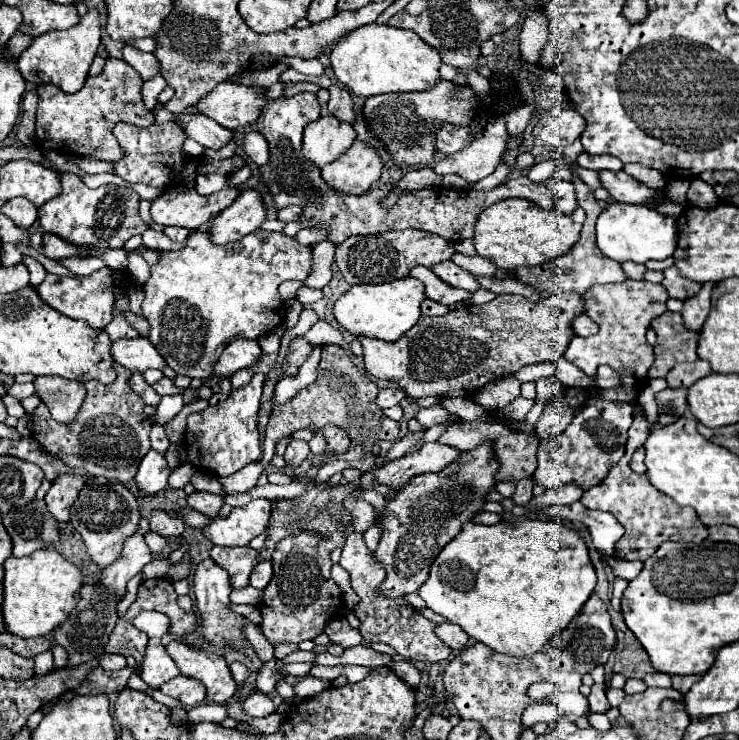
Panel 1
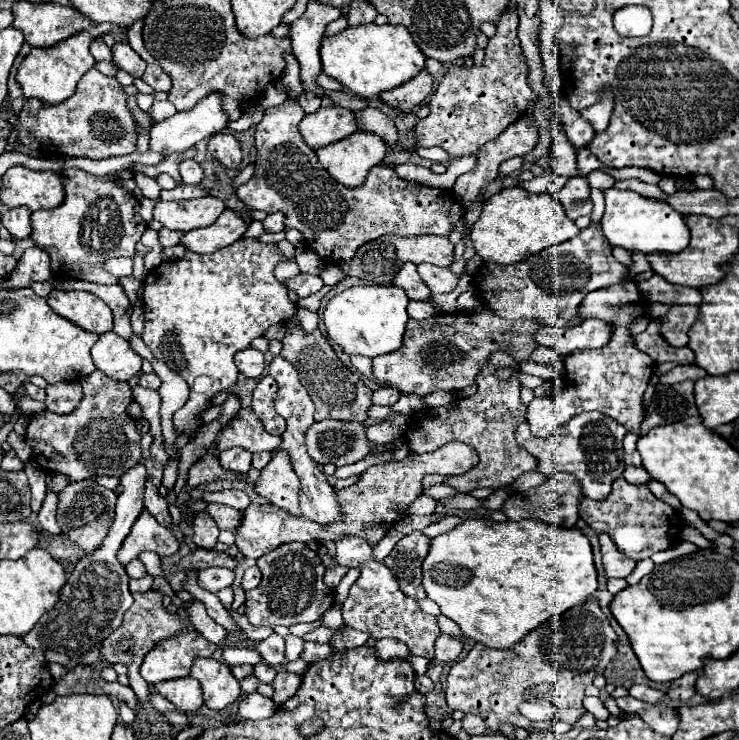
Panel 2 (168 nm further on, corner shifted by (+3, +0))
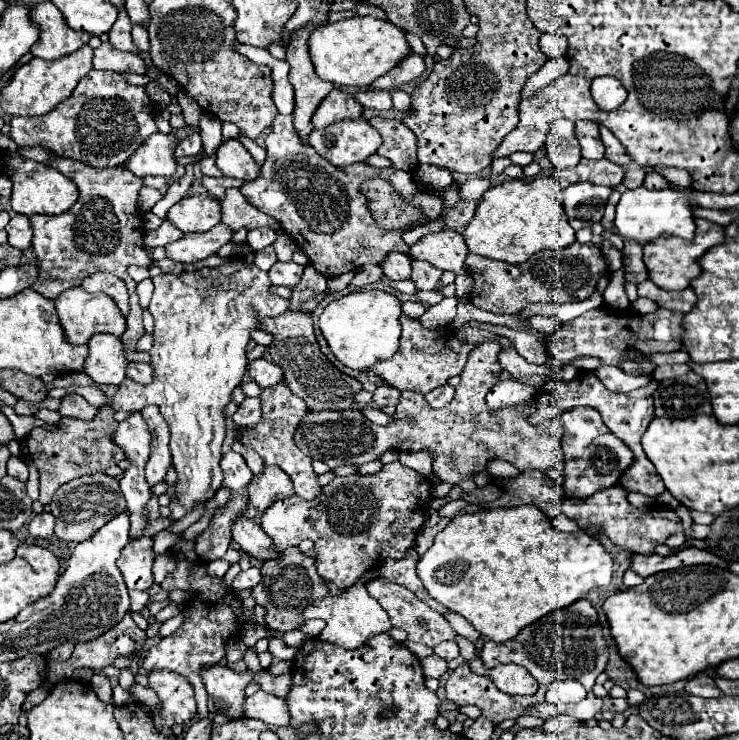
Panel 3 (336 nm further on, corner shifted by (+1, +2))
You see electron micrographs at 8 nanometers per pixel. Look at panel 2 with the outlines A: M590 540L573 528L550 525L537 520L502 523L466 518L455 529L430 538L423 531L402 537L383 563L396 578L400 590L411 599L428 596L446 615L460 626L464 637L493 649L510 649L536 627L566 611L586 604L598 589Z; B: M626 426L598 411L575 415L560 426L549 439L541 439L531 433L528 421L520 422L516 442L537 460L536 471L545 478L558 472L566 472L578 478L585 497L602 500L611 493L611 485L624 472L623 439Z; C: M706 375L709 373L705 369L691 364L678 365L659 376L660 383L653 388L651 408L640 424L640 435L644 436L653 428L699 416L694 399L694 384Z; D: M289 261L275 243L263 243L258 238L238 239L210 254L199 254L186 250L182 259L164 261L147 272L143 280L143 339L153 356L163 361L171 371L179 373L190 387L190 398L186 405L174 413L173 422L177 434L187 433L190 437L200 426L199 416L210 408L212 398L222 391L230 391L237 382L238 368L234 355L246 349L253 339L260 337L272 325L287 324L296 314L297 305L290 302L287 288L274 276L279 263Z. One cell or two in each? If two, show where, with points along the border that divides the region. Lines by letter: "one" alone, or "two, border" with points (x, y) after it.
A: two, border (432, 538), (427, 554), (421, 564), (421, 584), (423, 591), (427, 595)
B: one
C: two, border (694, 381), (686, 379), (673, 384), (659, 384)
D: one

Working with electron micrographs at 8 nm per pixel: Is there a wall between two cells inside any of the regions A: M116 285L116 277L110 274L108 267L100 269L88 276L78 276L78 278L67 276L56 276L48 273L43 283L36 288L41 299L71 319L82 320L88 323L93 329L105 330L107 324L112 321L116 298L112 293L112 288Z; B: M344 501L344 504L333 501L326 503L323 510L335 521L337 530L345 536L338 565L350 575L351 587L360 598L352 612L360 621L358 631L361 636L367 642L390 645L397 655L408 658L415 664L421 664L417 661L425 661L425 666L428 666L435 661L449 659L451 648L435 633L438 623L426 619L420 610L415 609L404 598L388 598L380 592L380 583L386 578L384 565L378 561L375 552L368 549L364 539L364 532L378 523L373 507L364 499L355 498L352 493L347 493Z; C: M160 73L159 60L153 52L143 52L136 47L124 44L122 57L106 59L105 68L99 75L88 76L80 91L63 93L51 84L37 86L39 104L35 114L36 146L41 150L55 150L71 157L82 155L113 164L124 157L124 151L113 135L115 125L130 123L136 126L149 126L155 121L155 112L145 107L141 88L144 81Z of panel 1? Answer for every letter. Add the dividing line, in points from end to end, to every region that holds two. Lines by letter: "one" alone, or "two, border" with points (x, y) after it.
A: one
B: two, border (344, 504), (350, 513), (354, 529), (363, 532)
C: two, border (120, 57), (134, 70), (143, 82)

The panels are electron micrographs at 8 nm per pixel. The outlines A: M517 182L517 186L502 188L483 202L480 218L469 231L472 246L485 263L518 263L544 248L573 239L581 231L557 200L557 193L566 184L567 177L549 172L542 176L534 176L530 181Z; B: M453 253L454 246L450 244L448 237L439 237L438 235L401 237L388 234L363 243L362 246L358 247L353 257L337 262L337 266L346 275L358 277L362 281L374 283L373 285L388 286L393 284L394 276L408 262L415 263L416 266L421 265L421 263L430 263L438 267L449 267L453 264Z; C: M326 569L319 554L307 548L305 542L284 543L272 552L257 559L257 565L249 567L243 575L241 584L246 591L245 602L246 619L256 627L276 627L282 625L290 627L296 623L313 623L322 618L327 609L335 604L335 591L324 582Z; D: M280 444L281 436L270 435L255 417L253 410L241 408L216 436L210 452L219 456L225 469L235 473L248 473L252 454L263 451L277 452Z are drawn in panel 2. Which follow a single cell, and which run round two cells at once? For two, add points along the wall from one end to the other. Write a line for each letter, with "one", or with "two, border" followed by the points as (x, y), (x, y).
A: two, border (516, 186), (520, 186), (528, 192), (554, 194), (556, 196)
B: one
C: two, border (257, 565), (261, 578), (254, 588), (246, 592)
D: two, border (253, 453), (242, 446), (234, 445), (225, 448), (219, 455)

